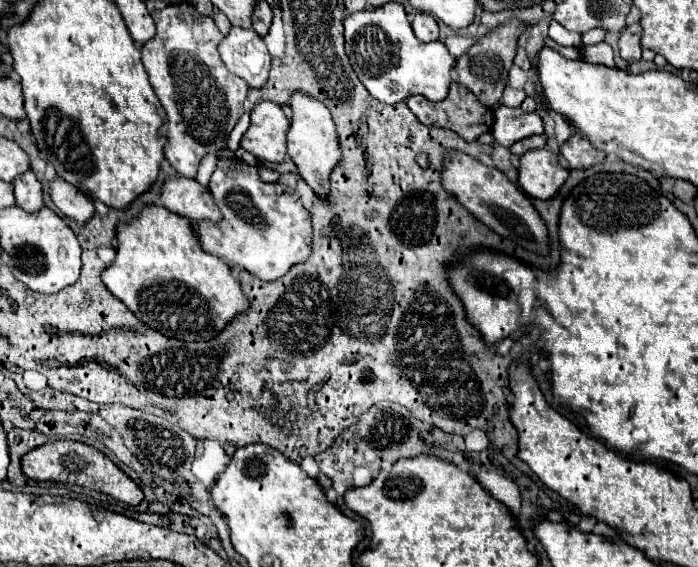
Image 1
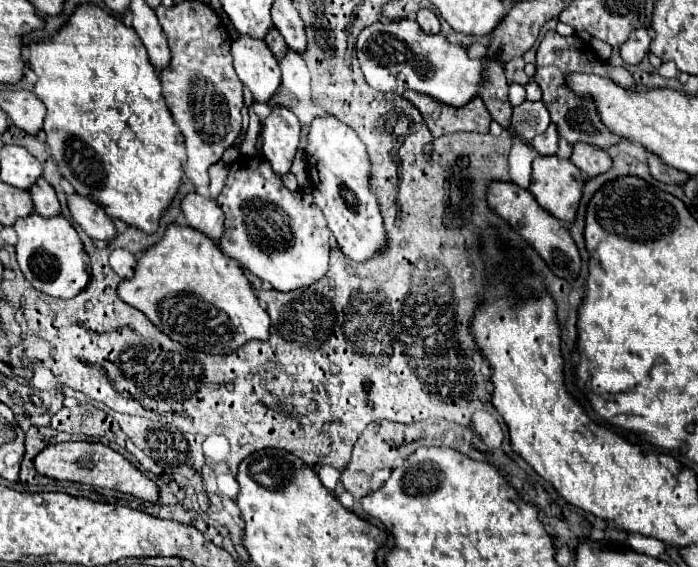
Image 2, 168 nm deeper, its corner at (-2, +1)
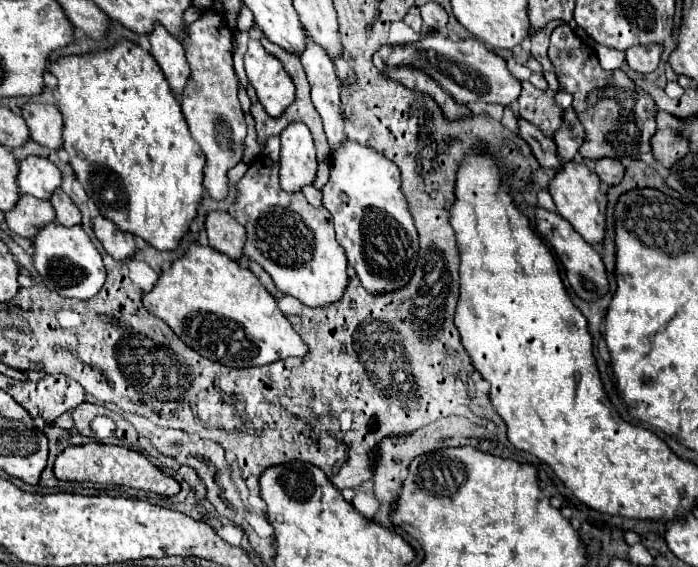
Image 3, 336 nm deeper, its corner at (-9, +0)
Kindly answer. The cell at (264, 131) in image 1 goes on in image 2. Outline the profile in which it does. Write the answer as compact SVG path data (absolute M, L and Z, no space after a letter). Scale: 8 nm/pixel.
M274 105L272 113L262 121L262 155L272 163L276 175L286 175L292 167L294 153L300 143L300 123L298 117L282 107Z

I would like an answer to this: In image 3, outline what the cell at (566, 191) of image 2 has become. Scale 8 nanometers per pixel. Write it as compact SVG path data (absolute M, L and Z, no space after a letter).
M567 162L563 170L557 172L549 186L559 214L571 222L571 226L583 236L587 244L601 244L605 238L605 210L607 210L607 192L601 188L601 180L585 164Z

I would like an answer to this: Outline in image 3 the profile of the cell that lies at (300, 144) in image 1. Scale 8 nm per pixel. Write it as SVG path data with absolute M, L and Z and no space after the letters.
M347 140L331 156L331 178L321 192L323 192L323 206L333 214L337 242L345 248L349 266L357 272L365 290L377 294L377 292L397 292L405 288L405 284L409 284L409 276L413 276L417 266L419 240L417 240L417 228L413 224L413 216L407 206L407 198L401 190L399 168L383 154L375 152L373 148Z

